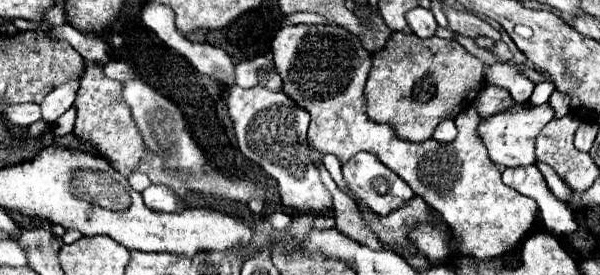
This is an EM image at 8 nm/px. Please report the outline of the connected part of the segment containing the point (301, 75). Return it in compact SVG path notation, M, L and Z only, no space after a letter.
M331 23L285 25L275 33L271 41L271 53L273 53L273 65L277 67L277 73L283 79L281 91L289 95L299 107L303 107L311 115L307 139L315 151L319 151L321 155L327 155L327 153L335 155L341 161L341 165L345 165L359 151L369 151L377 155L381 163L385 163L391 171L395 171L413 189L415 195L425 199L425 203L429 203L429 207L433 207L445 219L445 223L451 227L451 233L457 239L459 251L467 257L473 257L473 259L497 257L525 237L525 233L535 221L537 203L517 193L515 189L507 187L501 181L501 171L497 169L497 165L493 165L483 141L477 135L477 125L481 117L475 111L475 107L469 107L471 113L465 111L455 117L455 125L459 129L459 135L455 141L437 143L435 139L427 139L425 143L405 143L403 139L397 139L397 133L389 124L378 124L367 119L363 87L371 69L371 53L361 45L357 35Z

